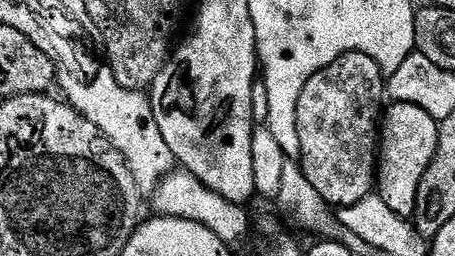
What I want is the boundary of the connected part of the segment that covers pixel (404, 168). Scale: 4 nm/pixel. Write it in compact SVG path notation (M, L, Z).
M395 101L387 104L381 114L374 189L387 207L401 217L409 218L414 212L420 179L438 146L438 126L439 122L428 111L412 103Z

